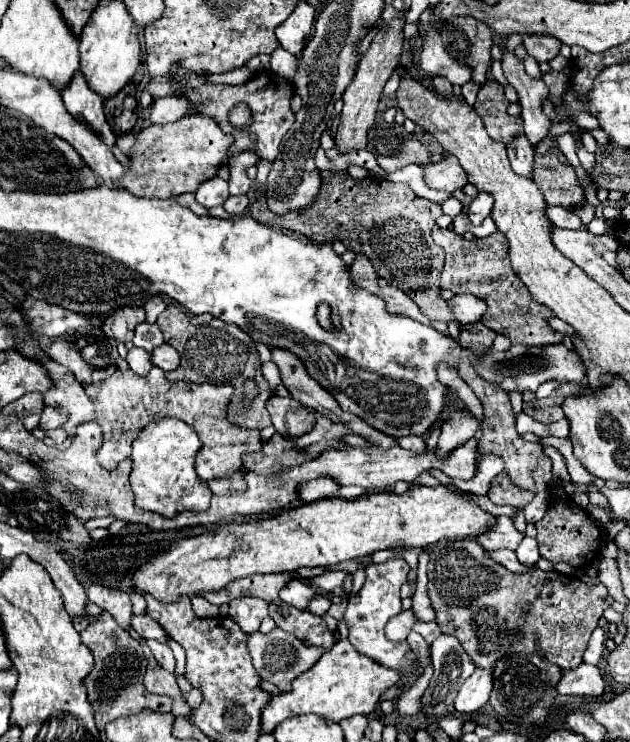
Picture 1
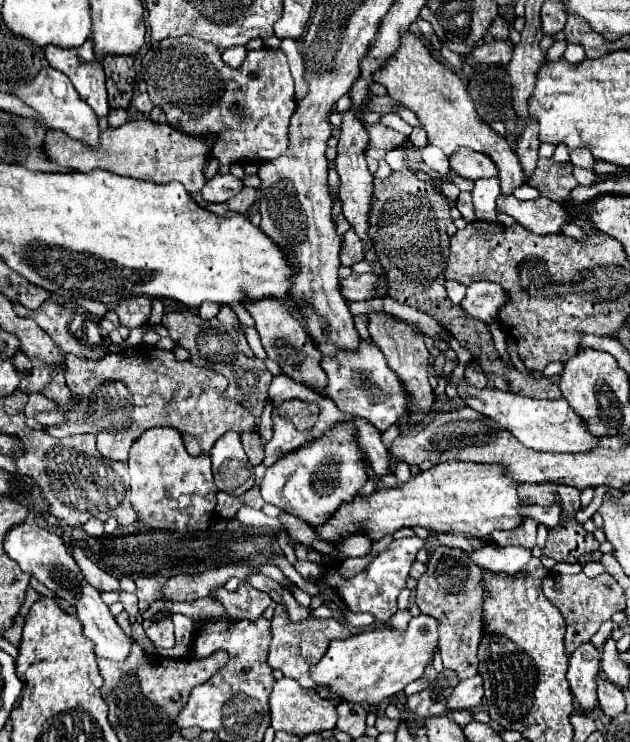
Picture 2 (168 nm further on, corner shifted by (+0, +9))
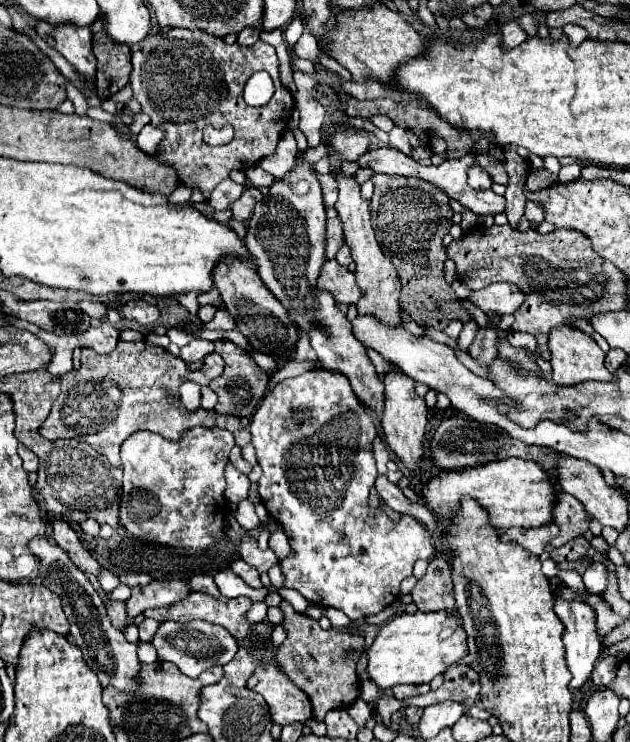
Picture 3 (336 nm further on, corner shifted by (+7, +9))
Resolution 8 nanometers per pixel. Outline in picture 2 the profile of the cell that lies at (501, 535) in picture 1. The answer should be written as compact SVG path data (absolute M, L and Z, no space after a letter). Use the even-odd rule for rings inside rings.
M527 517L527 521L523 523L523 529L513 529L513 531L495 531L491 537L497 545L519 545L525 549L533 549L535 547L535 537L537 537L537 521Z

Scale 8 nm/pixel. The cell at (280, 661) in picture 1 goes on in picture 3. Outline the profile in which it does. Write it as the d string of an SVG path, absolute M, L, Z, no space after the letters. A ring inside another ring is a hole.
M288 601L280 603L280 611L284 613L284 621L280 625L286 629L288 637L278 647L274 659L280 665L280 669L290 677L290 681L310 697L314 707L314 719L322 721L330 709L344 709L360 695L360 683L356 673L358 655L348 657L348 651L362 651L364 637L334 627L324 631L316 619L296 613Z

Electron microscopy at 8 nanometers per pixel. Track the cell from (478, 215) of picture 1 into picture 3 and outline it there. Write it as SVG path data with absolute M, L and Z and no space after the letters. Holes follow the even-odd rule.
M476 163L468 169L468 185L472 187L472 189L476 189L476 191L482 191L482 189L490 189L490 185L492 185L492 179L490 179L490 175L484 171L484 169L480 169Z

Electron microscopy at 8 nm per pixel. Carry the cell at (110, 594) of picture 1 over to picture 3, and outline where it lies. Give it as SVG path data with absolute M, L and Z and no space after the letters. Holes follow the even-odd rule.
M54 521L54 541L68 553L68 557L84 571L90 573L94 577L98 577L100 573L100 565L96 563L96 559L90 557L90 553L82 547L76 531L66 523L66 521Z

